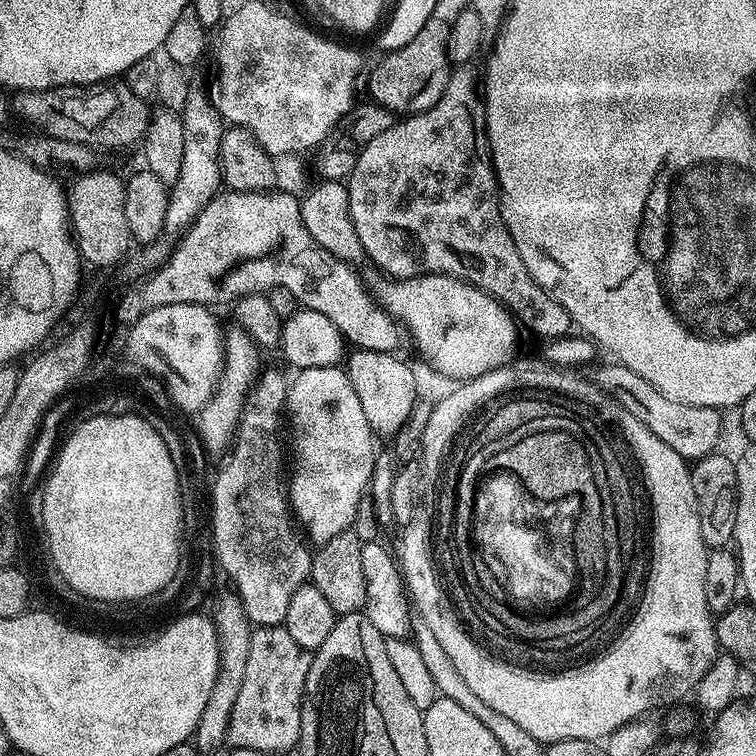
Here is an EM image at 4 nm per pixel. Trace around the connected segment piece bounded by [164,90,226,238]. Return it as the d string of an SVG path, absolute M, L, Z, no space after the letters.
M192 90L182 113L185 134L182 170L175 185L171 187L164 223L164 236L179 237L198 218L198 214L221 191L220 147L226 124L221 120L215 103L198 90Z

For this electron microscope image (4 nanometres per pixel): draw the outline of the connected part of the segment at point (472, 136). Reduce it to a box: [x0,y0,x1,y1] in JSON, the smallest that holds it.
[346,63,574,341]

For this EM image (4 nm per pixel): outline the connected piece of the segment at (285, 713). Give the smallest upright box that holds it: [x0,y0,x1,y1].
[228,626,313,754]

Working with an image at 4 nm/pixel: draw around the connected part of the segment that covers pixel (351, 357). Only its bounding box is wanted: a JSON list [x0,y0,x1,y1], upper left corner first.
[346,348,418,434]

